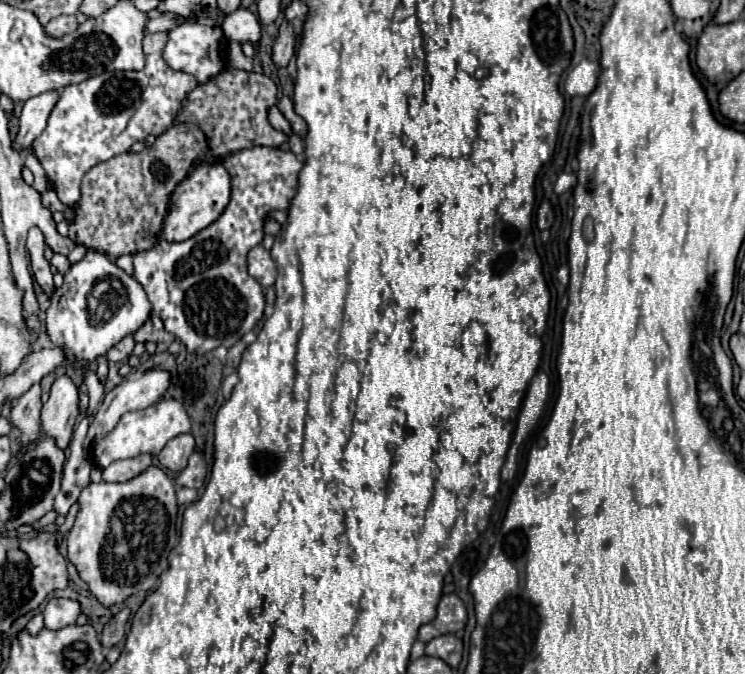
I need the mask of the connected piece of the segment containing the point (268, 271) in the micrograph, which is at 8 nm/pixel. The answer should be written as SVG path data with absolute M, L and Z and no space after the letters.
M254 246L250 252L248 252L248 272L250 276L254 276L260 286L272 286L274 280L276 280L276 264L272 262L270 258L270 252L262 246Z

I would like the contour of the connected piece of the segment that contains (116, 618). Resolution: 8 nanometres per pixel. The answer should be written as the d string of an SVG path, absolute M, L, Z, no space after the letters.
M126 606L118 614L114 614L112 620L104 626L102 636L100 636L104 648L112 648L114 644L118 644L124 638L124 626L128 622L128 616L130 616L130 608Z

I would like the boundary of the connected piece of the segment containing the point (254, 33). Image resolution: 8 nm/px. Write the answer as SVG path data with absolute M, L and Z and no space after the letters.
M238 8L226 14L222 22L222 30L230 42L258 44L260 40L260 20L250 10L244 10L244 8Z

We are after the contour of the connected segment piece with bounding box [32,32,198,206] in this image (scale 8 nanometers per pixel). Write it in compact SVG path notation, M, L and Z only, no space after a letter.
M156 32L156 34L146 34L142 40L142 50L146 58L146 66L140 72L104 72L100 76L88 78L80 84L66 86L60 92L58 102L54 104L48 126L46 130L34 140L32 148L40 160L40 164L46 170L48 180L54 186L54 192L58 194L60 202L66 206L72 206L80 198L80 180L82 176L98 162L110 160L116 154L124 154L130 150L130 146L138 140L144 140L146 136L160 136L168 128L176 124L176 116L182 110L182 102L186 96L198 86L196 78L186 74L186 72L176 72L172 70L164 58L162 58L162 48L166 46L166 32Z

